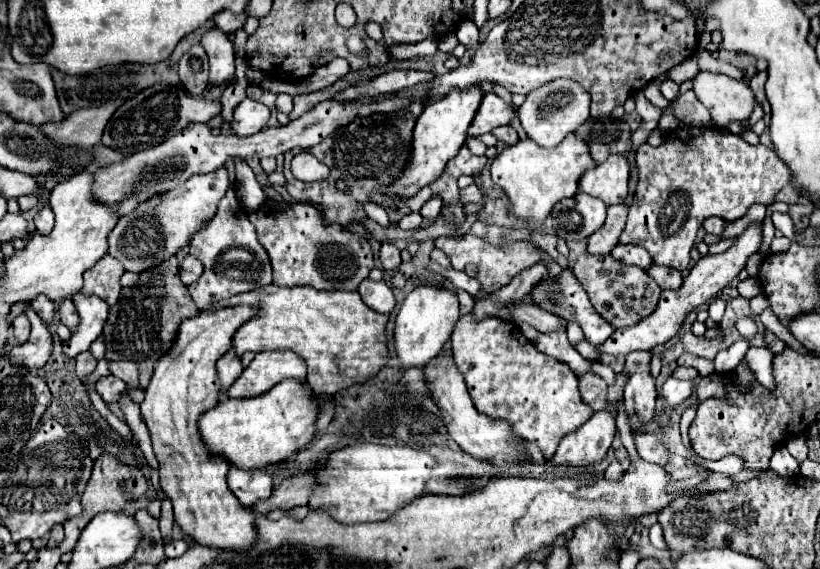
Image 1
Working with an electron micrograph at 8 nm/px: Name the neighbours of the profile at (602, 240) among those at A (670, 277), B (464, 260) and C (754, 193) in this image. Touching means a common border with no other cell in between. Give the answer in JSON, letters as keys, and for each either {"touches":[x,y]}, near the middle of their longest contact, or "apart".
{"A":"apart","B":"apart","C":{"touches":[624,225]}}

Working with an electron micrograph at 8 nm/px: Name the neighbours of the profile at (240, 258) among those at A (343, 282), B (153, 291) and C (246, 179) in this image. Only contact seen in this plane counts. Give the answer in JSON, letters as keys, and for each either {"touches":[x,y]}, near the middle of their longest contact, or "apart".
{"A":{"touches":[262,245]},"B":{"touches":[192,299]},"C":{"touches":[239,199]}}

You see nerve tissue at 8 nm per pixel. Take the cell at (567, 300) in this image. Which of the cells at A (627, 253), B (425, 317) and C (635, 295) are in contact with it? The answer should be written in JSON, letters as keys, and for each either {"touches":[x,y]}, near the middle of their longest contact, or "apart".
{"A":"apart","B":"apart","C":{"touches":[590,301]}}

